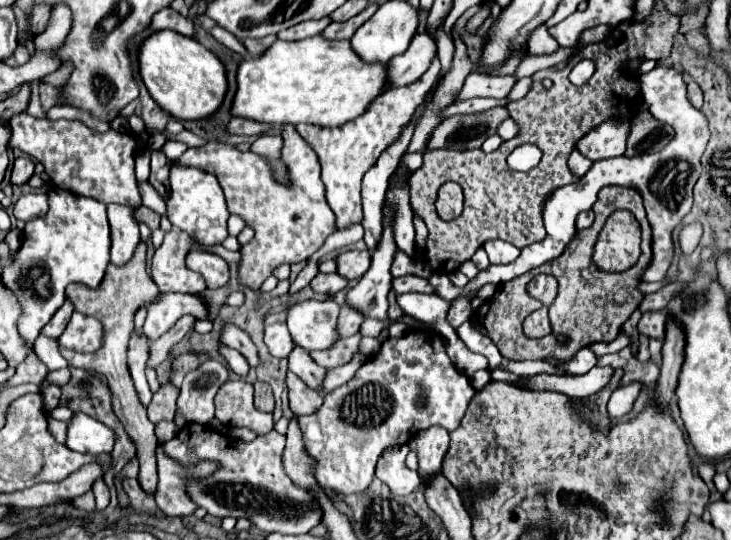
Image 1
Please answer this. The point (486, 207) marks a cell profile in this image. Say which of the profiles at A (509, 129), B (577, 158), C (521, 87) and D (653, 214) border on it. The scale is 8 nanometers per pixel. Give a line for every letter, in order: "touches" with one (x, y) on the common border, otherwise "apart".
A: touches (518, 127)
B: touches (567, 164)
C: touches (527, 93)
D: touches (543, 215)

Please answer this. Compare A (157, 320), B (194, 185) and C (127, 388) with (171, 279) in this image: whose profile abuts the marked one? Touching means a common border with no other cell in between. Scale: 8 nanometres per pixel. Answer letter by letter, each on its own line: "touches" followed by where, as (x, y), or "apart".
A: touches (179, 292)
B: touches (184, 231)
C: touches (155, 283)

